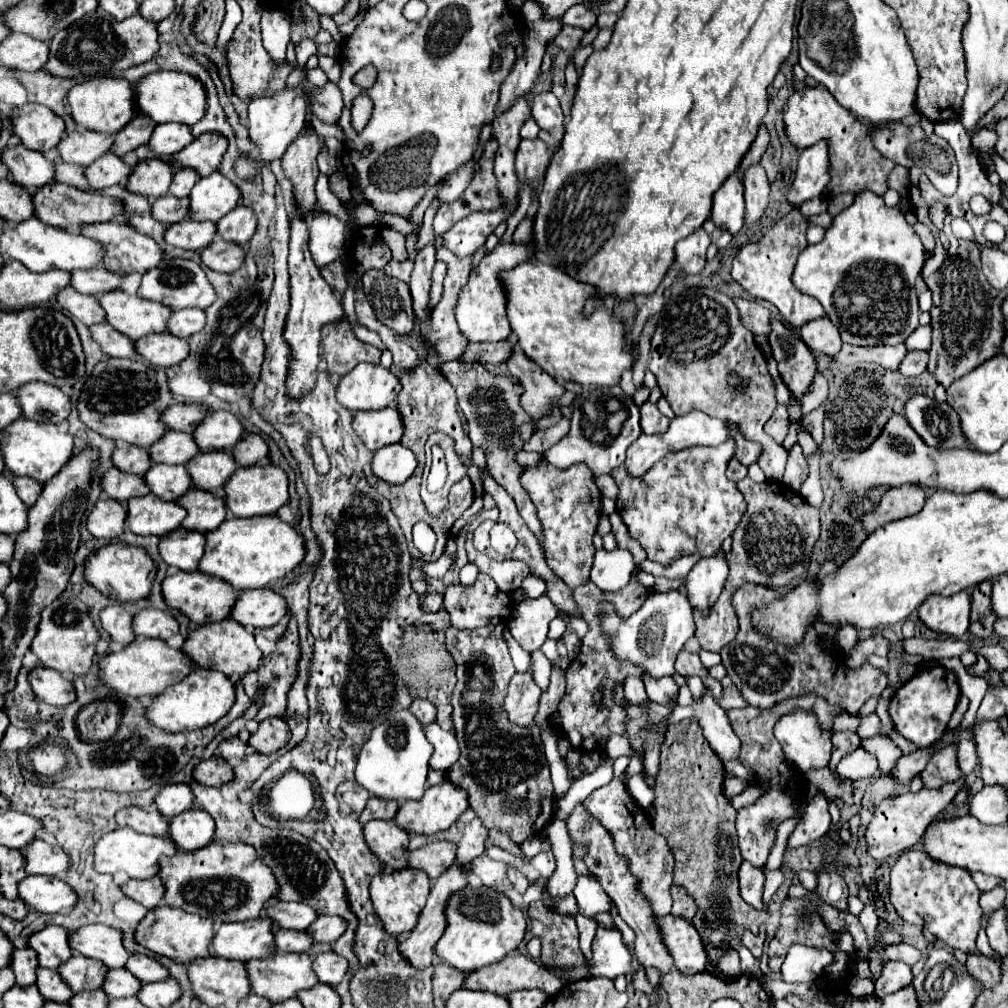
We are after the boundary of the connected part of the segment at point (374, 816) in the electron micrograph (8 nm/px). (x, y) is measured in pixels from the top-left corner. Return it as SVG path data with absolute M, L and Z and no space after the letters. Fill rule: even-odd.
M370 798L358 822L364 826L370 820L392 820L392 814L396 814L396 806L398 802L380 802L380 798Z

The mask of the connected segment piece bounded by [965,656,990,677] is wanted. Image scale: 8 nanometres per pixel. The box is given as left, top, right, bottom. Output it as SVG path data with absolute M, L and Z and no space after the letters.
M981 656L978 658L978 661L975 665L966 666L965 669L968 674L980 677L989 674L990 666L988 665L987 661Z

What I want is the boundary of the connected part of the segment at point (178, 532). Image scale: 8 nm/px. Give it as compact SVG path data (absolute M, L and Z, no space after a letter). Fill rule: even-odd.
M184 528L172 530L172 534L166 534L160 538L158 544L160 558L182 572L196 572L196 566L204 554L204 536L196 532L188 532Z

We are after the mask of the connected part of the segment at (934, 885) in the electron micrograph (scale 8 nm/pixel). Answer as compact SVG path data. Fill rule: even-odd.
M908 850L900 854L890 872L890 902L896 914L908 924L932 932L942 944L956 948L964 954L980 954L976 936L982 928L980 890L966 870L940 866L924 852Z

